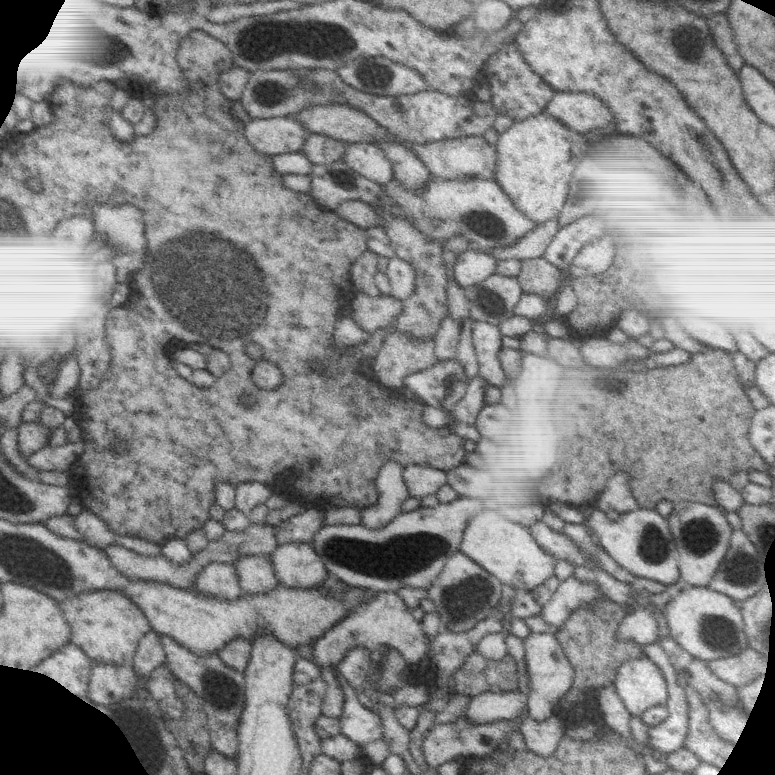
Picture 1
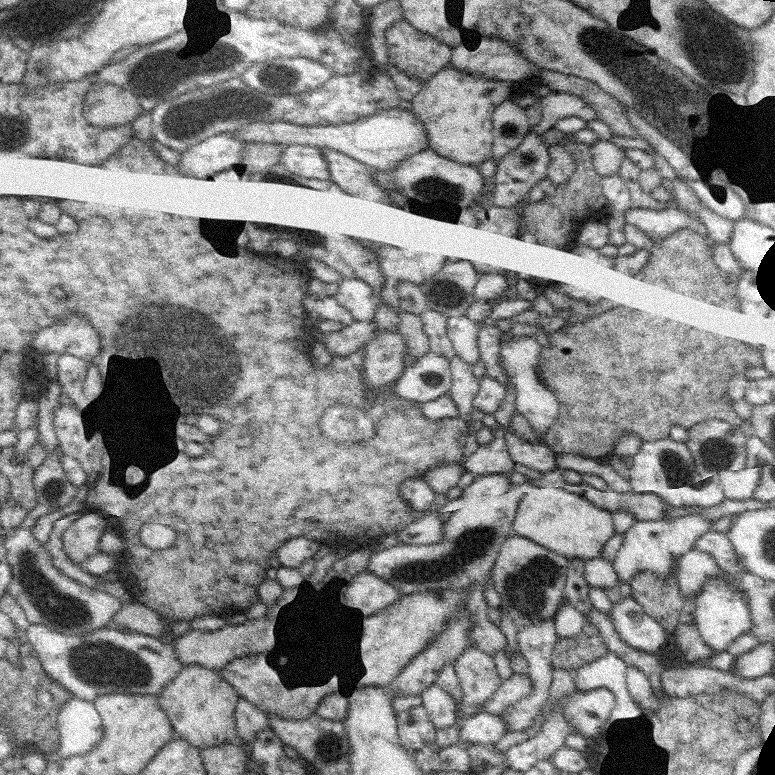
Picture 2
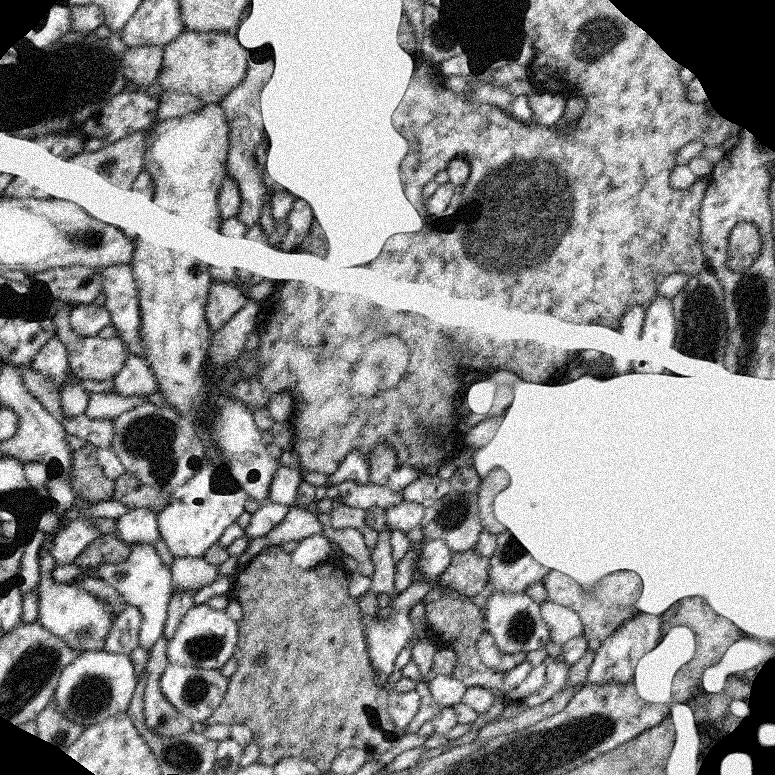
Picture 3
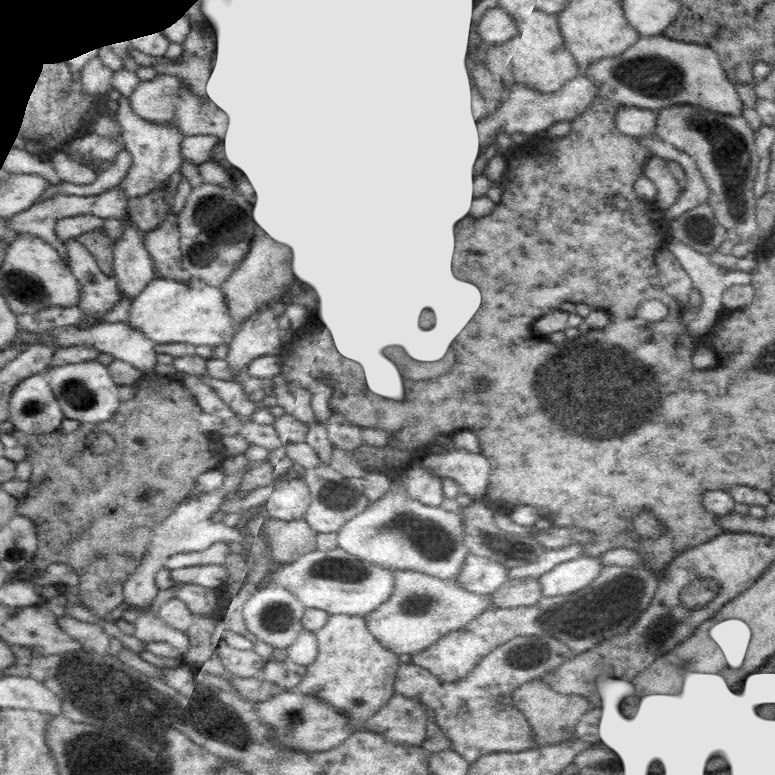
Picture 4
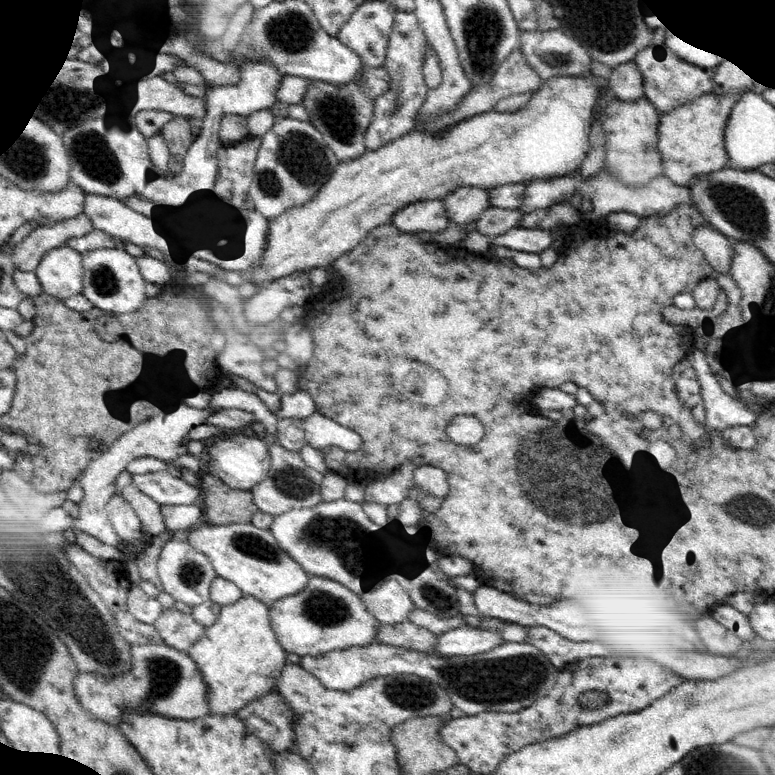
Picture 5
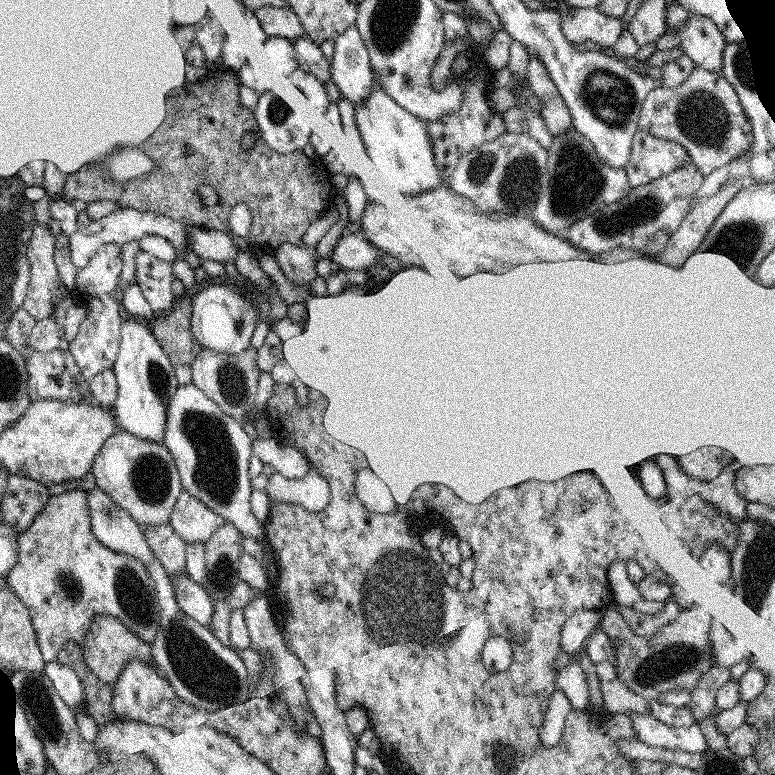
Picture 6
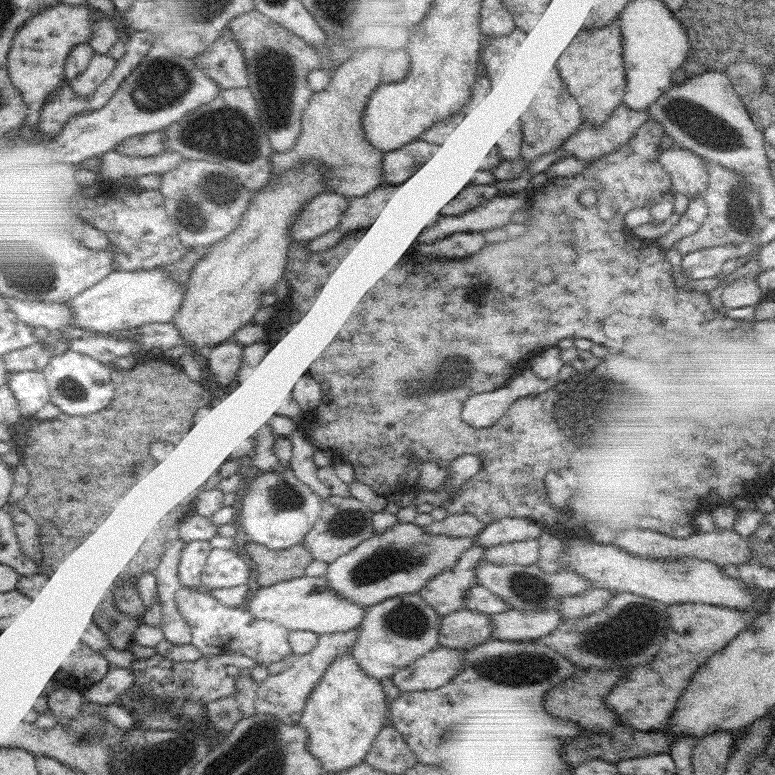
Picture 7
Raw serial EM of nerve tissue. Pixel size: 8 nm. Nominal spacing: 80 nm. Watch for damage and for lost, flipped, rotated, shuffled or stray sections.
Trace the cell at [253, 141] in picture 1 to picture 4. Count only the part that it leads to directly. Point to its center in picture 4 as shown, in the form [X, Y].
[571, 577]

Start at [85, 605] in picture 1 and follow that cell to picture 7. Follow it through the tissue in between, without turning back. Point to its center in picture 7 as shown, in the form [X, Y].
[549, 111]

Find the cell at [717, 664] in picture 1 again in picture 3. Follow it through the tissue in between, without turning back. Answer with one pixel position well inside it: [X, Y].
[58, 733]

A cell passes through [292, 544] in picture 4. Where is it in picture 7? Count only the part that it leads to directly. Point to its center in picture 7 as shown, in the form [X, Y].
[274, 567]

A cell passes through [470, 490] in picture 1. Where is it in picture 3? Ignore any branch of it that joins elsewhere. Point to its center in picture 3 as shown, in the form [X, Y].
[283, 489]

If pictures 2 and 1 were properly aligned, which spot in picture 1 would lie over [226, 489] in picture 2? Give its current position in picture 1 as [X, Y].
[219, 423]

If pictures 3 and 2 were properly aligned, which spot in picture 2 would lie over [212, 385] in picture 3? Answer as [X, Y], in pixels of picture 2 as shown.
[453, 560]

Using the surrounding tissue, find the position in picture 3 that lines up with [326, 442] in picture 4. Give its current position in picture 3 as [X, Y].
[400, 497]

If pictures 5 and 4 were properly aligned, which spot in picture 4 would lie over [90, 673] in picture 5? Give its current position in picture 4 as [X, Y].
[217, 747]

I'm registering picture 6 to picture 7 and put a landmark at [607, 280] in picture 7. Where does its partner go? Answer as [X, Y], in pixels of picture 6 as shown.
[533, 568]

